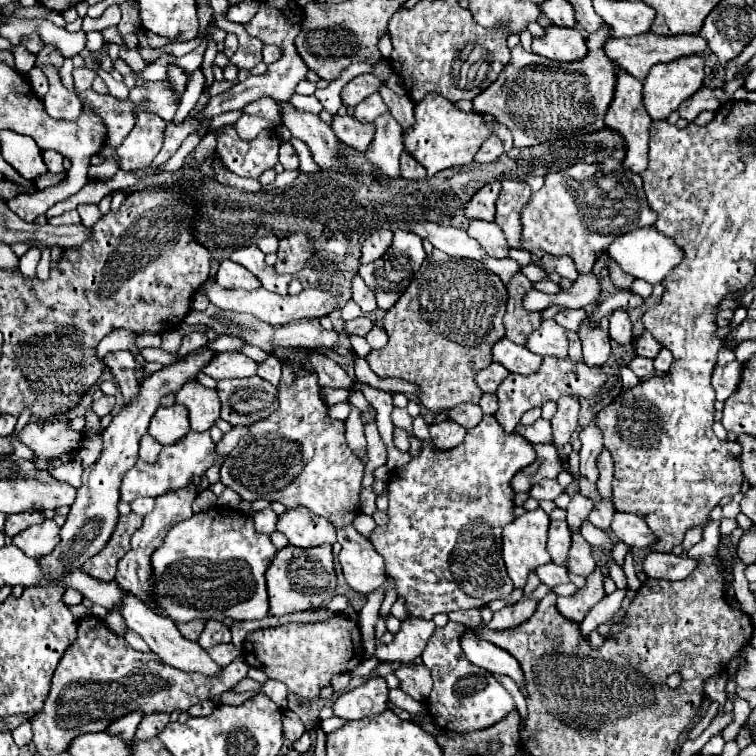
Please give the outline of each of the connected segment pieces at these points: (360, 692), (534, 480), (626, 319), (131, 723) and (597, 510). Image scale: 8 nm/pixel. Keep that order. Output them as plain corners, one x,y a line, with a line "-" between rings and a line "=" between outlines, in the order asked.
374,676
362,686
356,686
350,692
344,692
334,702
334,714
346,720
360,720
366,716
374,716
386,710
388,702
388,684
382,676
=
536,444
538,460
530,464
530,468
522,468
518,476
510,482
514,492
530,492
532,484
538,484
540,480
556,480
562,472
562,462
558,458
558,452
554,444
=
614,310
610,314
610,338
618,344
630,344
632,342
632,322
626,310
=
142,714
122,716
122,720
116,720
116,722
108,728
108,732
118,732
118,734
124,734
126,740
132,740
132,738
134,738
134,732
136,732
136,728
138,728
138,724
140,724
140,720
142,720
=
602,500
598,506
594,506
592,514
588,516
588,520
600,528
600,530
610,530
610,524
612,524
612,516
614,516
614,508
610,502

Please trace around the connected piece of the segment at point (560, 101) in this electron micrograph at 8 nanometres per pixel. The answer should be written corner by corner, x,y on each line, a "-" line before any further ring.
604,24
588,36
588,52
582,60
558,62
556,66
542,66
534,52
526,52
522,44
518,44
500,76
472,100
474,110
490,112
500,124
508,126
516,148
602,130
618,82
618,64
604,52
610,32
610,26

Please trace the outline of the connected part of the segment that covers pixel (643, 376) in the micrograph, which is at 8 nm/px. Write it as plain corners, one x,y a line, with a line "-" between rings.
636,356
636,358
628,364
628,368
630,368
640,380
648,380
648,378
654,374
654,366
652,366
652,360
650,360
650,358
640,358
640,356

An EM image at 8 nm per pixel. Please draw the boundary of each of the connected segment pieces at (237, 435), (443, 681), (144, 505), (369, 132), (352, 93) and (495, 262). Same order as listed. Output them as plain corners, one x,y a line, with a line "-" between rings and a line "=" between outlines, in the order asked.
235,426
230,430
230,432
226,432
224,436
222,436
222,440
218,442
218,446
216,446
216,452
222,456
222,454
228,454
238,442
240,442
240,438
248,433
248,426
=
448,622
444,628
434,630
434,636
428,640
426,650
422,652
422,662
432,672
434,680
434,688
428,698
428,710
442,730
458,734
490,728
516,708
512,694
494,678
492,672
478,666
474,668
474,664
466,660
460,646
464,632
464,624
=
138,498
138,500
134,500
130,506
132,506
132,512
134,512
134,514
146,516
146,514
152,512
152,508
154,508
154,498
=
332,116
330,128
334,130
334,134
348,146
352,146
354,150
362,152
362,148
366,148
366,144
370,144
370,136
374,136
374,128
376,124
370,122
360,122
354,120
354,116
=
362,74
362,76
356,76
352,78
344,88
342,88
342,104
346,108
354,108
358,106
364,98
368,98
370,94
374,94
378,90
382,82
372,76
372,74
=
486,256
481,262
488,270
494,272
504,284
508,284
512,280
512,276
520,270
520,266
514,260
510,260
510,258
496,259

